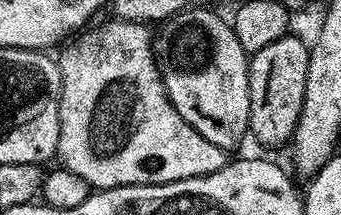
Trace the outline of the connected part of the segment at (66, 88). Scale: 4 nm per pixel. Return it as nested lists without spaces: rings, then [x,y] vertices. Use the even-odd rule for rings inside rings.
[[[112,19],[98,28],[82,31],[60,49],[61,101],[57,143],[60,163],[79,174],[93,190],[122,188],[128,184],[166,184],[218,172],[227,163],[226,149],[207,142],[207,138],[195,131],[170,102],[155,55],[154,33],[149,33],[145,29],[148,27],[136,20]]]

